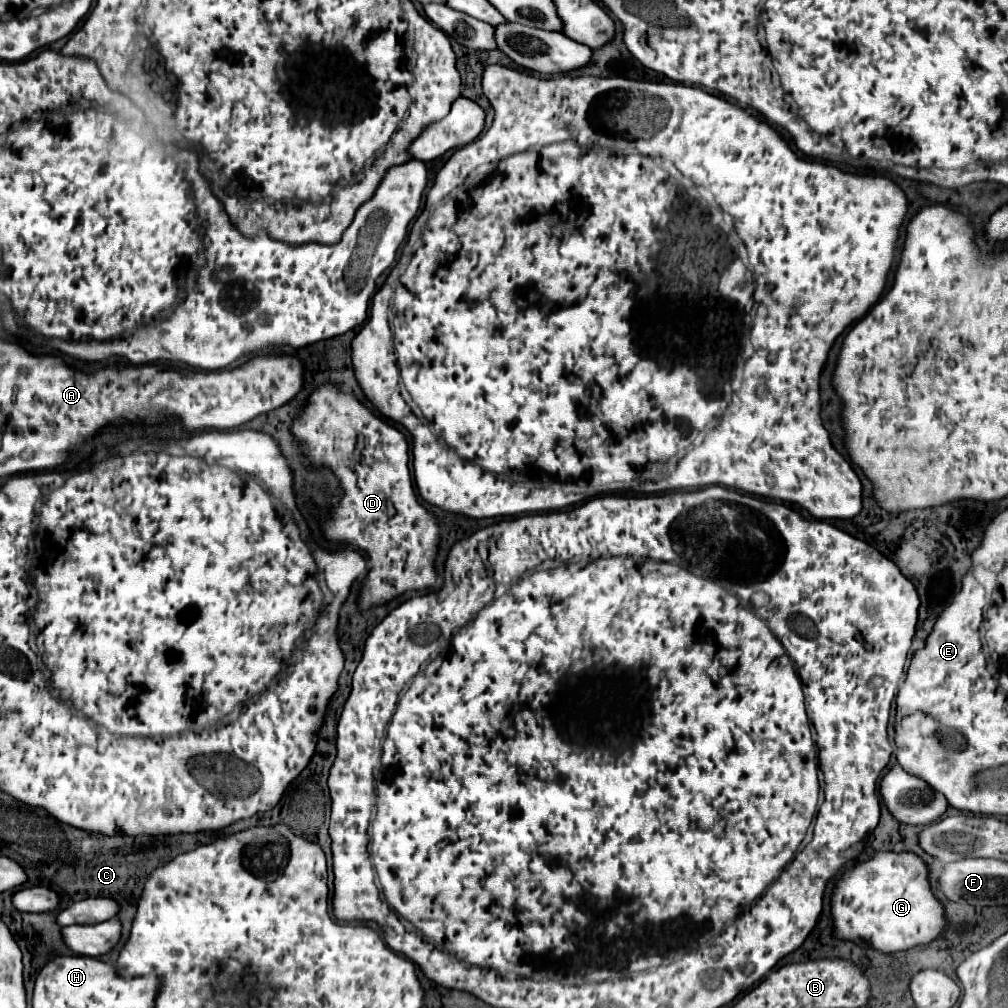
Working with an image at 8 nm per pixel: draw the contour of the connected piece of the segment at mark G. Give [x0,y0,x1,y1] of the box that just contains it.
[831,850,947,954]

